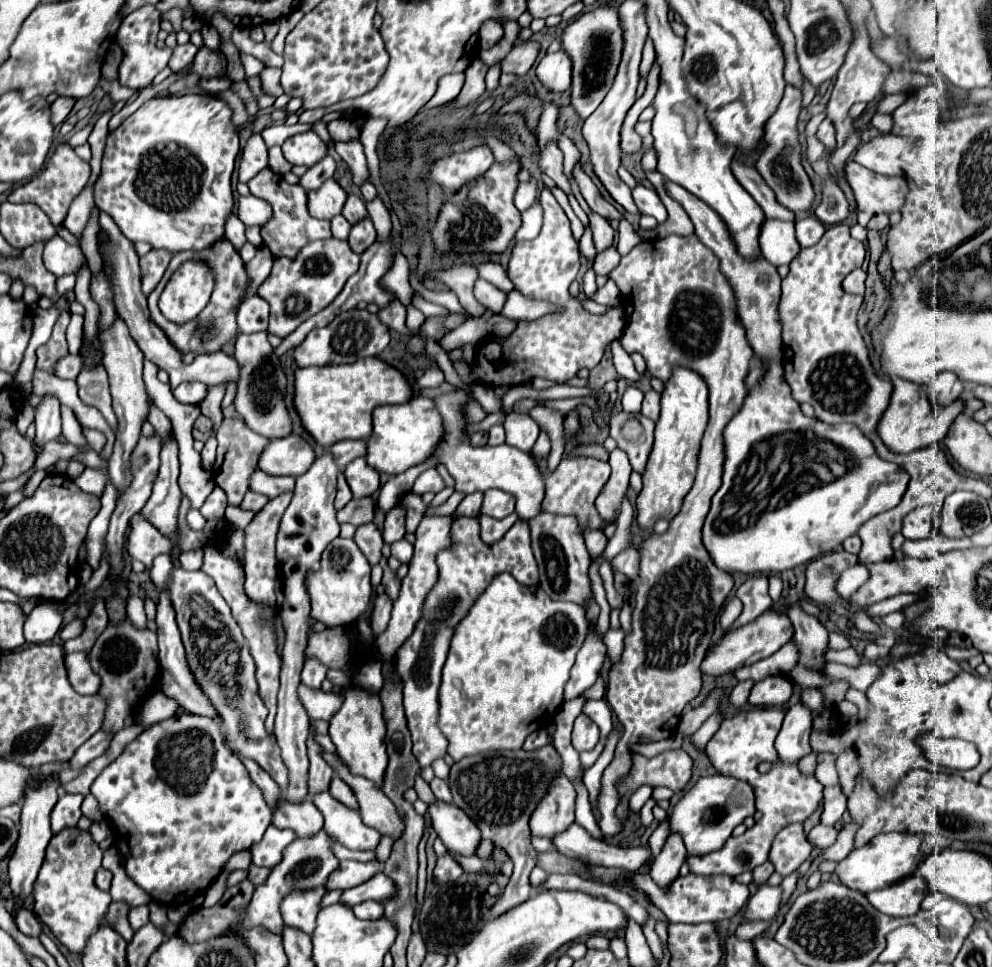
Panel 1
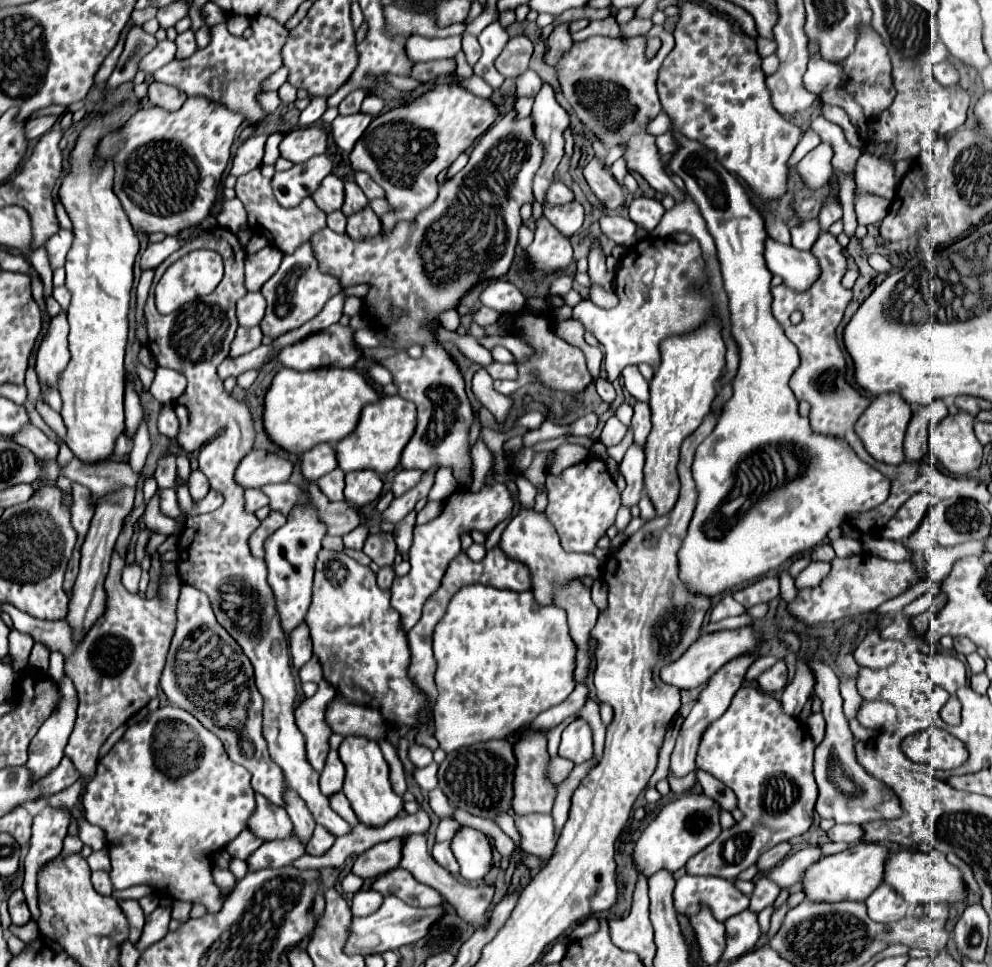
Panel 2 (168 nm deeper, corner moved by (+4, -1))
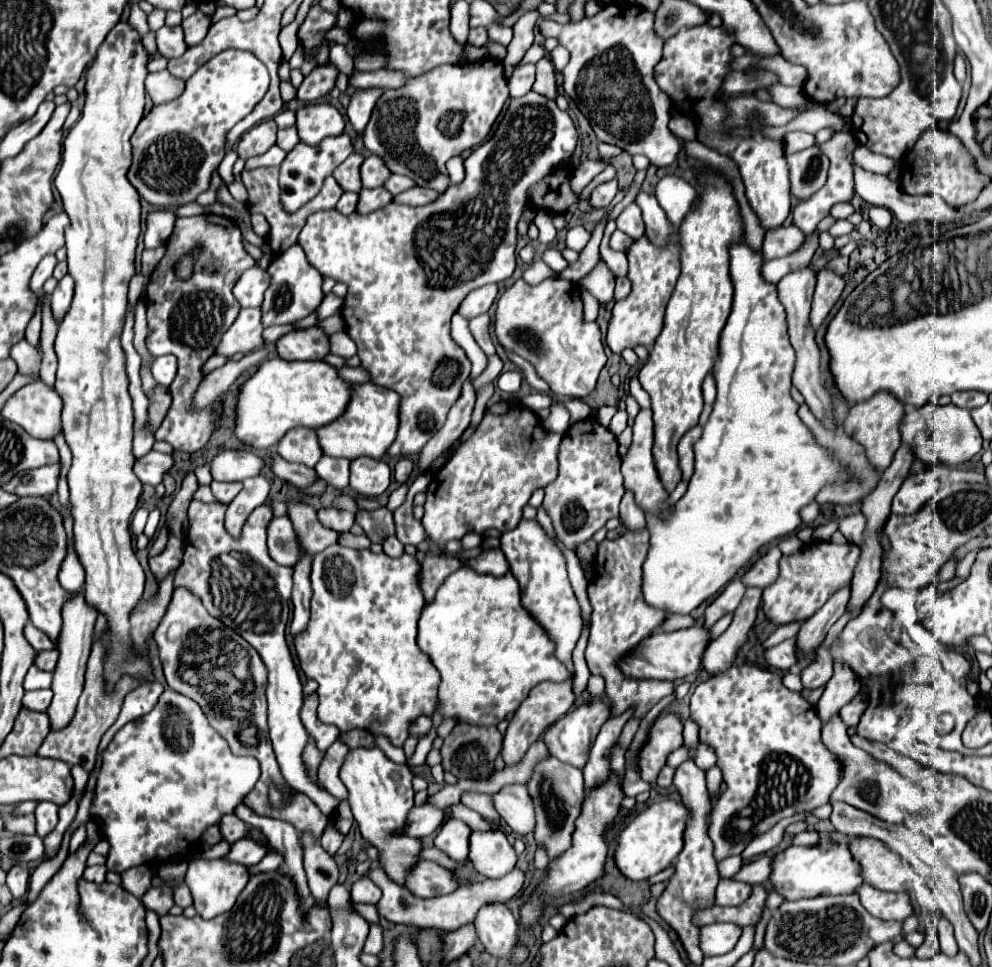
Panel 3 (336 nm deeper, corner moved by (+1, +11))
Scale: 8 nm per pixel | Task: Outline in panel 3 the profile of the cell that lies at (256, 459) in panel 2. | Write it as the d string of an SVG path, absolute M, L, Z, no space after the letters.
M230 449L218 453L212 463L212 477L218 481L244 481L248 477L258 477L266 461L246 449Z

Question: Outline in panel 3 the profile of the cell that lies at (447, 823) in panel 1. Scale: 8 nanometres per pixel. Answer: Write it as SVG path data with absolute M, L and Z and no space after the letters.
M490 829L472 831L468 859L480 875L488 879L498 879L514 869L518 857L506 835L500 829Z

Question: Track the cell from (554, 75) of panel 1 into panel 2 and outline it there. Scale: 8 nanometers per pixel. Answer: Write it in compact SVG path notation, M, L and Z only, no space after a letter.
M569 23L557 25L557 27L551 31L549 39L547 39L549 53L545 55L545 61L555 67L557 61L559 61L559 57L561 57L561 53L567 51L567 49L571 47L571 43L573 43L573 41L571 41L571 35L569 35Z

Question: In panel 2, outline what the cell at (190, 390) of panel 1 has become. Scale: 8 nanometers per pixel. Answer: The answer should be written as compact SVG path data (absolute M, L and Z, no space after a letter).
M157 367L149 393L161 403L173 403L185 391L185 385L187 385L187 381L179 371Z

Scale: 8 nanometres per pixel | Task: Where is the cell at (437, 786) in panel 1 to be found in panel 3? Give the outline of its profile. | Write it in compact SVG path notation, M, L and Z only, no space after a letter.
M460 803L450 807L450 813L452 813L452 817L464 821L470 829L490 829L490 823L486 819L482 819L476 811L472 811L468 807L462 807Z

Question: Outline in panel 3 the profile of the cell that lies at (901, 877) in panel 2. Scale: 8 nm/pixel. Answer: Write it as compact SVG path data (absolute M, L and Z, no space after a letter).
M858 837L850 841L850 851L862 865L864 883L870 883L882 891L898 893L906 889L914 871L884 843L880 843L878 839Z

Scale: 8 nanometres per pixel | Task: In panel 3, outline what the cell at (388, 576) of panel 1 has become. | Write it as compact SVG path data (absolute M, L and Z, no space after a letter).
M386 507L376 509L376 511L360 511L356 515L356 523L364 529L364 535L372 543L384 543L384 539L396 533L392 511L388 511Z

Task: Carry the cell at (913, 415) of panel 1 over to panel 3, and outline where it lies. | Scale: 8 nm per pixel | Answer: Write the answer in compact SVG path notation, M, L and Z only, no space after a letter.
M878 391L874 397L850 407L844 427L858 443L862 443L866 447L868 459L878 469L886 469L888 463L892 461L896 449L902 443L902 437L900 437L902 419L904 419L904 405L898 403L898 399L894 399L894 395L890 395L888 391Z

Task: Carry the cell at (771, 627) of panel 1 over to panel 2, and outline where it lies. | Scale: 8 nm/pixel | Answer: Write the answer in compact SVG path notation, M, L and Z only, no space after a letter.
M741 627L741 629L735 629L735 631L705 633L695 643L691 643L691 647L679 659L675 659L667 667L663 667L663 671L661 671L663 683L679 687L679 689L693 689L693 687L705 685L709 681L709 677L721 665L735 659L737 655L743 655L743 653L749 653L749 651L757 649L757 647L759 647L759 635L751 627Z

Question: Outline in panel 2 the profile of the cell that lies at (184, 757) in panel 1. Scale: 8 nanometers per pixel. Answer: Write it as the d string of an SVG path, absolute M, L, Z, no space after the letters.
M159 707L157 711L149 711L143 723L129 725L125 735L99 761L83 801L87 821L105 831L113 887L127 889L133 885L149 885L159 895L201 903L207 907L207 913L219 913L225 895L211 877L211 857L247 829L247 819L255 809L255 793L249 781L251 775L237 763L231 763L221 739L179 707Z

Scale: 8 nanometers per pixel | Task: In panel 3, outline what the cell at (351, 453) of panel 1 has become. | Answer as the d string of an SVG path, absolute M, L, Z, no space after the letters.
M296 427L282 437L278 443L278 453L290 463L304 463L308 467L314 467L322 457L322 447L314 429Z

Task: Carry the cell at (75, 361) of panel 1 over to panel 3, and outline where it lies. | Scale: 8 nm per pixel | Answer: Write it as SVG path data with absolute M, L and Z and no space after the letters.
M66 275L56 291L52 293L52 315L54 315L54 321L56 323L62 323L66 311L70 309L70 303L72 303L72 295L74 295L74 281Z

